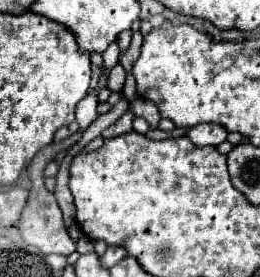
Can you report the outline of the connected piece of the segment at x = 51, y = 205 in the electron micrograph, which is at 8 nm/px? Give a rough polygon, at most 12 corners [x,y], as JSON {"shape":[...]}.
{"shape":[[79,130],[48,144],[28,166],[32,188],[18,222],[22,238],[42,254],[68,256],[68,236],[54,194],[46,164],[78,142]]}

